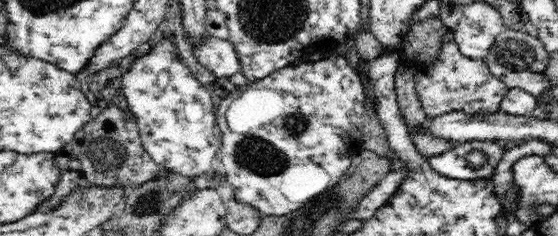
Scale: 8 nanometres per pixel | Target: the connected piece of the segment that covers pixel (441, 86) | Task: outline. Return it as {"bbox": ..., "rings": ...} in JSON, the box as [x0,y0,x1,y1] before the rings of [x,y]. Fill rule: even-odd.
{"bbox":[397,27,508,120],"rings":[[[446,27],[441,37],[440,51],[429,62],[415,63],[408,61],[397,50],[399,66],[408,67],[415,78],[416,95],[430,120],[451,113],[465,113],[474,117],[493,117],[502,113],[501,102],[508,86],[493,76],[486,59],[467,57],[461,52],[456,42],[454,28]]]}

